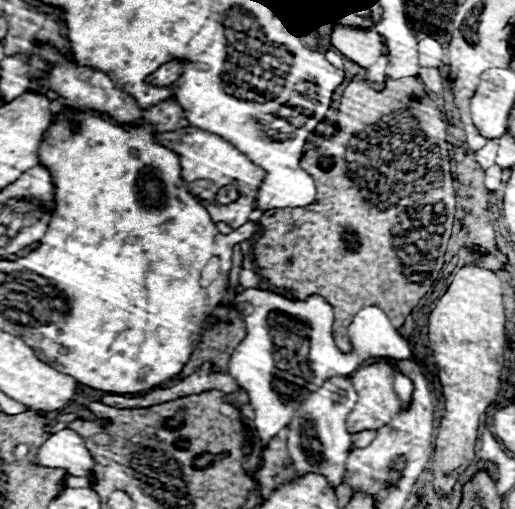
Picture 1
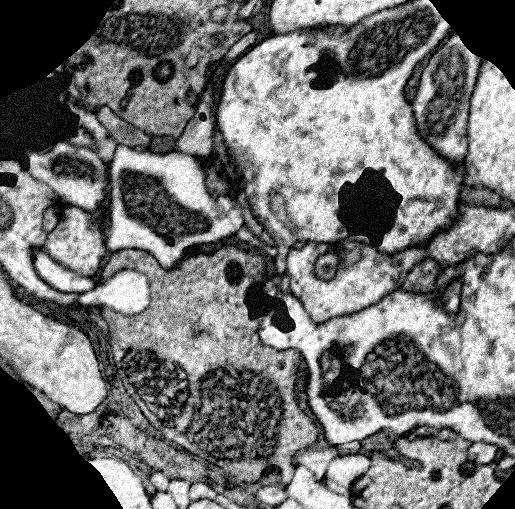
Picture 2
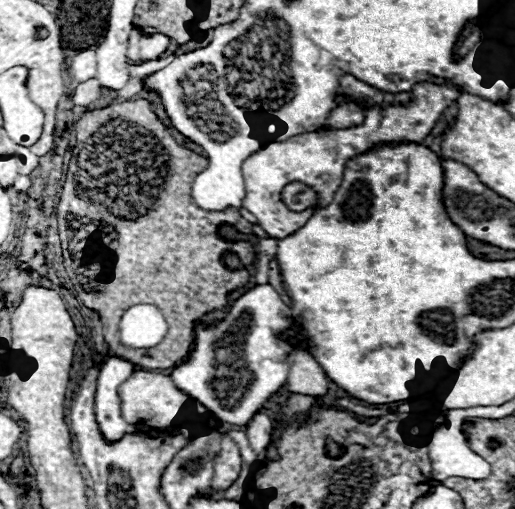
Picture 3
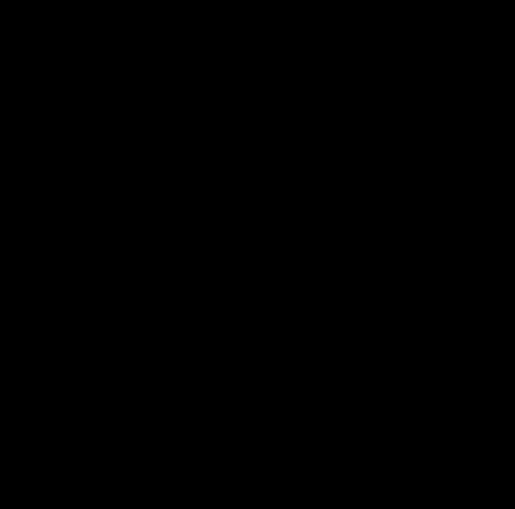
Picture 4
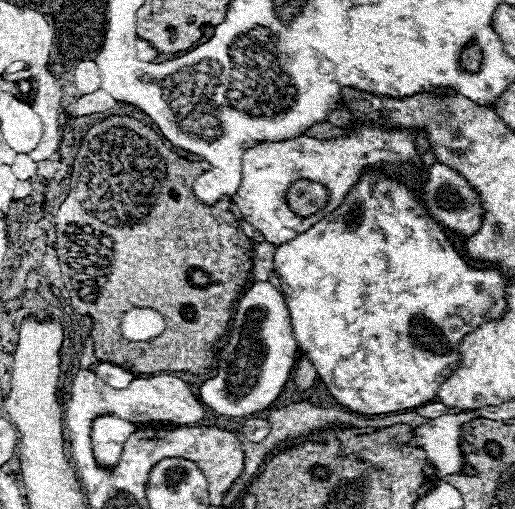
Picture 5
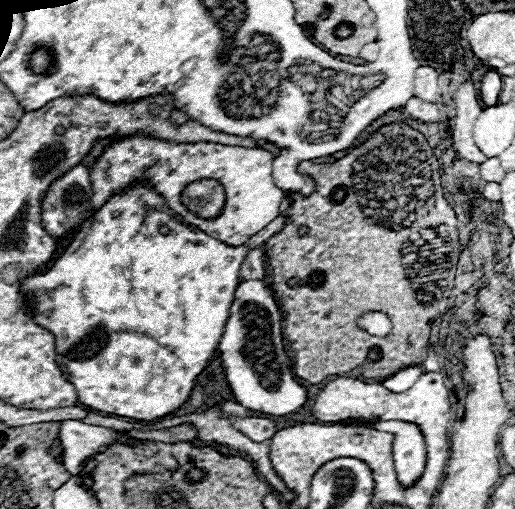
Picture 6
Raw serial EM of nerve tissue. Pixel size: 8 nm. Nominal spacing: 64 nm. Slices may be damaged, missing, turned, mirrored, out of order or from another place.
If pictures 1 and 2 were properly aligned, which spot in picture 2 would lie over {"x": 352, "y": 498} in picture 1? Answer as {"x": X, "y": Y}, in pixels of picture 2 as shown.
{"x": 12, "y": 166}

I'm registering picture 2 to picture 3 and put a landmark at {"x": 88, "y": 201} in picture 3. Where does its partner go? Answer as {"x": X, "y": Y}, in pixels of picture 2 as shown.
{"x": 187, "y": 417}

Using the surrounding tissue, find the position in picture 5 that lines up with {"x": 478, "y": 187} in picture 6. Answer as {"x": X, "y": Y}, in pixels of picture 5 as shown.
{"x": 36, "y": 187}

